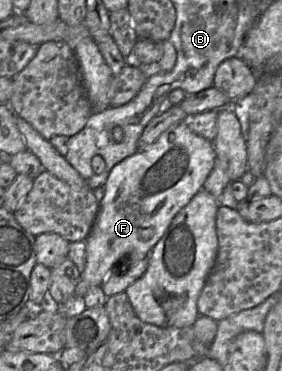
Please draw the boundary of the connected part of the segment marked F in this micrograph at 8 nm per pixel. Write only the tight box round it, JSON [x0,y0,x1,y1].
[46,121,216,318]

